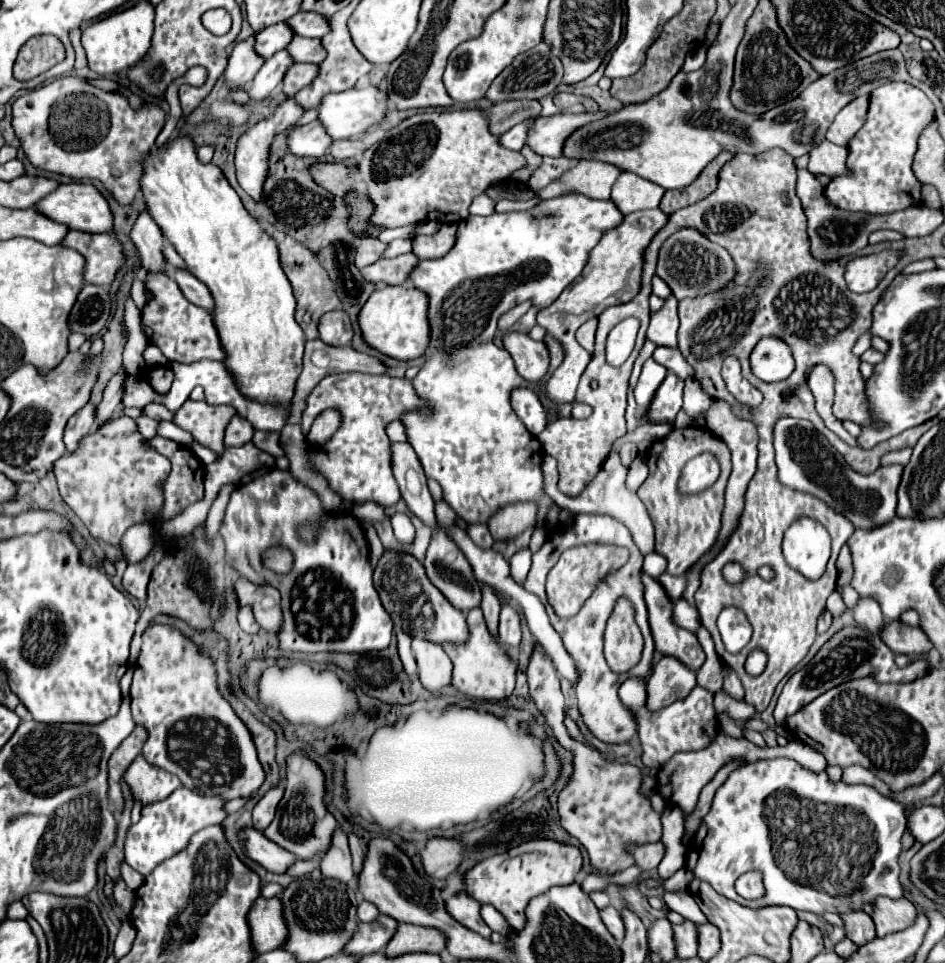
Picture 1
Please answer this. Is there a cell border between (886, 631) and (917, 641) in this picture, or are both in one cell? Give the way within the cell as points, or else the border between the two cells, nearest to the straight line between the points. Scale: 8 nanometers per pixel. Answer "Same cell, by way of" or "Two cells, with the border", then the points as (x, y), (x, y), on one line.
Same cell, by way of (907, 647)

